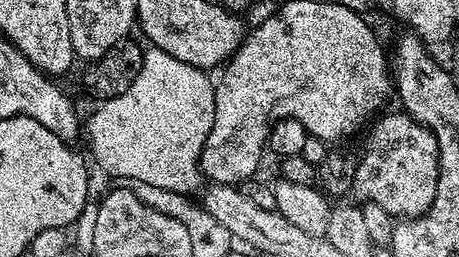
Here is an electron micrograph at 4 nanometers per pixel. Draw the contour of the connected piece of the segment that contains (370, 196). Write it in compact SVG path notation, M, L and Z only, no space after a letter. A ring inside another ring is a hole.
M395 110L391 116L382 114L373 121L369 129L370 137L366 140L366 149L362 157L357 157L354 165L353 195L358 195L360 201L376 203L383 207L388 215L393 218L413 218L423 216L432 206L436 198L438 185L438 143L436 138L424 127L417 124L414 119L401 110Z

